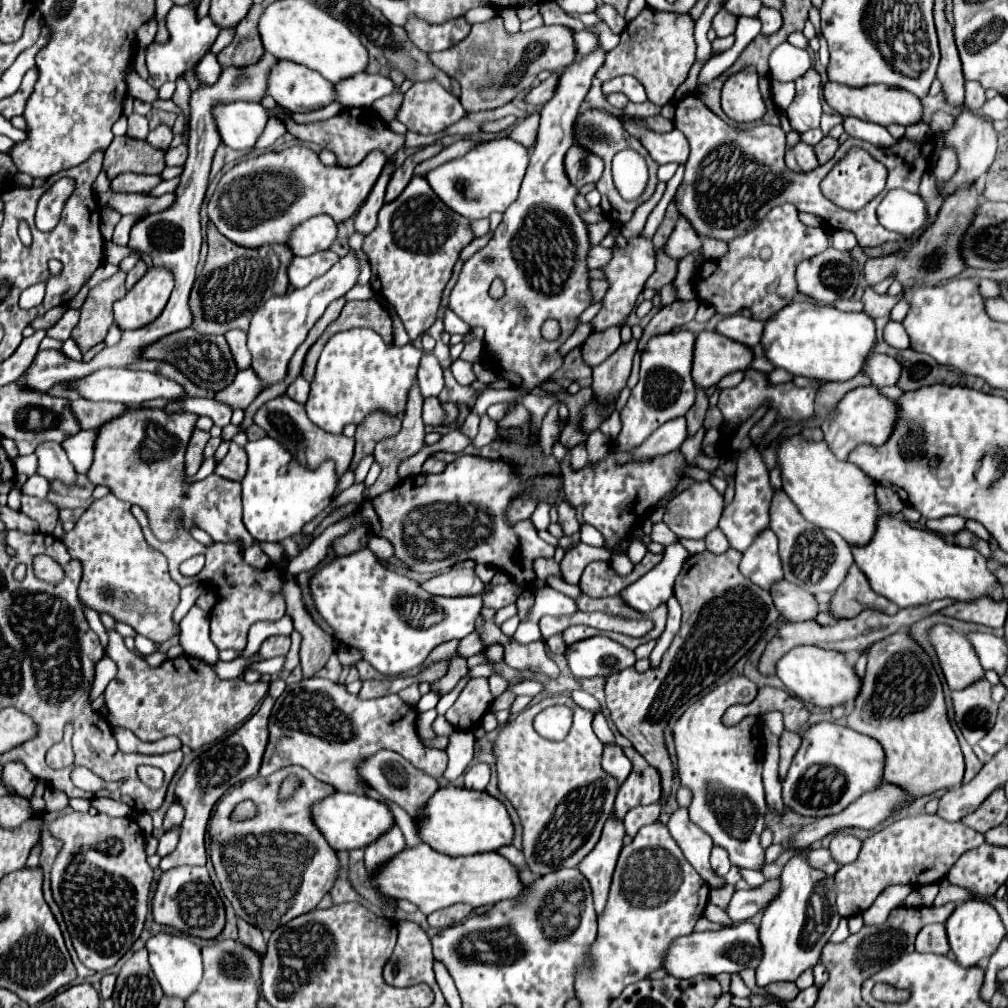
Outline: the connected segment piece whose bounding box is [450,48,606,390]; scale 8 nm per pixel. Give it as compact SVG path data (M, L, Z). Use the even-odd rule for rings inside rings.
M596 48L592 54L588 54L582 60L576 60L572 66L566 66L560 74L560 84L556 90L556 96L544 104L540 112L540 128L538 128L538 140L534 150L530 152L530 164L524 176L524 182L520 186L518 200L504 212L502 222L494 230L492 240L478 250L470 260L464 262L458 282L450 292L450 308L468 324L468 326L482 326L484 328L484 362L500 368L502 372L514 372L520 376L520 386L526 390L540 388L542 382L546 382L562 364L564 356L560 354L560 346L566 342L568 336L574 334L578 328L580 314L592 304L592 292L590 292L590 276L588 276L588 252L590 252L590 236L588 236L588 224L580 218L576 210L576 196L578 188L572 186L568 174L564 174L564 156L574 144L574 124L578 118L578 108L582 100L588 94L590 80L598 72L598 68L604 62L606 52L602 48ZM490 254L492 262L484 262L484 256ZM494 278L500 278L504 282L504 296L500 300L490 298L488 290ZM554 318L560 322L562 334L558 340L548 342L542 338L540 328L542 324Z

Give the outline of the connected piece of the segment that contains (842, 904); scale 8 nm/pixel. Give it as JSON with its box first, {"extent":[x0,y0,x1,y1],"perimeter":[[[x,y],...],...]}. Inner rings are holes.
{"extent":[836,814,986,918],"perimeter":[[[920,814],[898,820],[866,838],[856,862],[846,864],[836,872],[838,914],[846,918],[862,914],[874,904],[878,894],[896,884],[910,888],[938,884],[966,850],[972,850],[980,844],[986,844],[984,834],[966,828],[962,822],[948,824],[936,814]]]}

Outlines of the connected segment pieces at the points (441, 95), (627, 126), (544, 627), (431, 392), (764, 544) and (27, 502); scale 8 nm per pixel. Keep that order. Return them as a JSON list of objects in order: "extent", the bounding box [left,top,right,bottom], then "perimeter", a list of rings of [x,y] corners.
[{"extent":[398,82,466,134],"perimeter":[[[418,82],[414,84],[406,94],[404,94],[404,102],[398,108],[398,120],[402,124],[406,124],[408,130],[418,132],[418,134],[438,134],[444,132],[450,124],[458,122],[462,116],[466,114],[466,110],[460,104],[460,100],[456,96],[452,96],[450,92],[446,92],[438,82]]]},{"extent":[618,114,688,164],"perimeter":[[[620,114],[618,120],[622,122],[624,130],[628,130],[628,134],[636,136],[644,144],[644,148],[658,164],[668,164],[668,162],[684,164],[688,160],[688,142],[684,134],[680,134],[680,130],[672,130],[666,134],[654,132],[646,126],[646,120],[642,116],[630,118]]]},{"extent":[540,611,582,640],"perimeter":[[[578,611],[572,616],[544,616],[544,618],[540,620],[540,632],[542,632],[542,638],[548,640],[548,636],[552,636],[552,634],[556,634],[556,632],[562,632],[564,628],[568,628],[568,626],[572,626],[572,624],[578,624],[576,620],[580,620],[580,612],[582,611]]]},{"extent":[418,352,444,398],"perimeter":[[[424,352],[424,358],[422,358],[420,370],[418,370],[418,386],[420,386],[420,392],[424,398],[438,396],[444,388],[442,368],[432,352]]]},{"extent":[740,530,784,590],"perimeter":[[[764,530],[744,552],[740,572],[764,590],[770,590],[774,582],[784,578],[782,562],[778,554],[778,538],[772,530]]]},{"extent":[22,494,58,534],"perimeter":[[[22,494],[22,512],[40,524],[40,532],[52,534],[58,518],[58,508],[52,502],[42,502],[40,498]]]}]

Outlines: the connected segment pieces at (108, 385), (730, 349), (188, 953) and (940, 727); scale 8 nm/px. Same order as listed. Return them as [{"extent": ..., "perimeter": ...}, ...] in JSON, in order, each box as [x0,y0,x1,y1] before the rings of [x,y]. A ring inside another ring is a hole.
[{"extent":[74,368,186,406],"perimeter":[[[120,368],[120,370],[98,370],[82,380],[74,380],[74,388],[80,392],[82,398],[88,400],[112,400],[112,402],[124,402],[128,406],[138,406],[144,400],[152,400],[152,398],[184,398],[186,390],[174,382],[172,378],[166,378],[158,372],[142,372],[142,370],[128,370],[128,368]]]},{"extent":[692,332,754,388],"perimeter":[[[700,332],[694,348],[692,378],[698,388],[716,386],[730,372],[746,370],[754,360],[748,346],[734,342],[718,332]]]},{"extent":[146,934,202,1000],"perimeter":[[[156,934],[146,942],[146,948],[150,952],[150,966],[164,990],[164,996],[186,1000],[192,990],[198,988],[198,982],[202,978],[202,958],[200,948],[188,940],[184,934]]]},{"extent":[848,630,964,800],"perimeter":[[[908,630],[870,648],[864,686],[848,716],[848,728],[882,744],[886,752],[884,780],[902,786],[912,800],[962,784],[964,756],[948,718],[940,676],[934,668],[926,668],[926,652]]]}]

